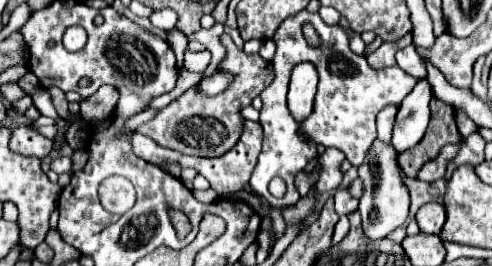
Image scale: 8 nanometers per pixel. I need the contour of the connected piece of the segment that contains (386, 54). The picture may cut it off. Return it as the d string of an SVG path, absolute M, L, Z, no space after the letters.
M409 31L405 37L401 37L401 41L393 41L393 43L383 43L375 53L367 55L367 61L371 67L375 69L381 69L381 67L389 67L389 65L395 65L395 53L401 49L401 47L407 47L413 43L413 33Z

